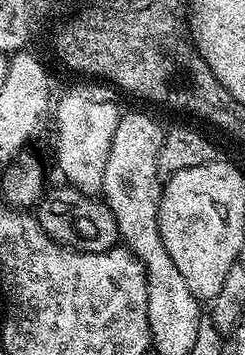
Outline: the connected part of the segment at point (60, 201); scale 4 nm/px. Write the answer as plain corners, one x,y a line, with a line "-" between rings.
61,184
55,190
47,189
43,193
40,201
36,206
36,217
42,231
54,242
59,242
61,246
68,246
72,250
80,252
106,252
113,246
119,245
118,225
116,216
107,208
105,201
101,197
93,194
80,192
75,186

